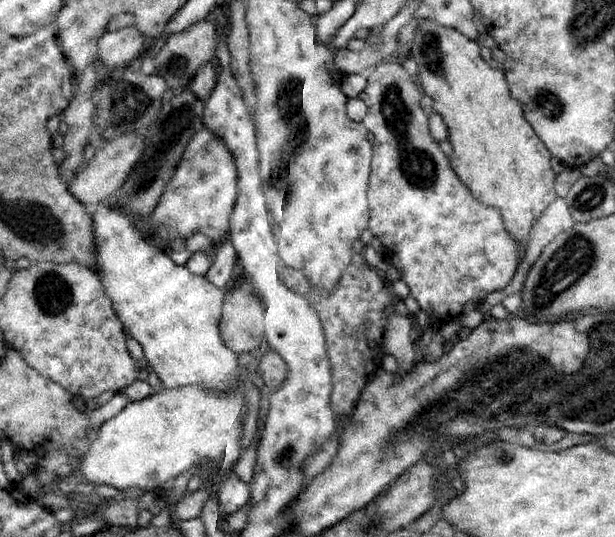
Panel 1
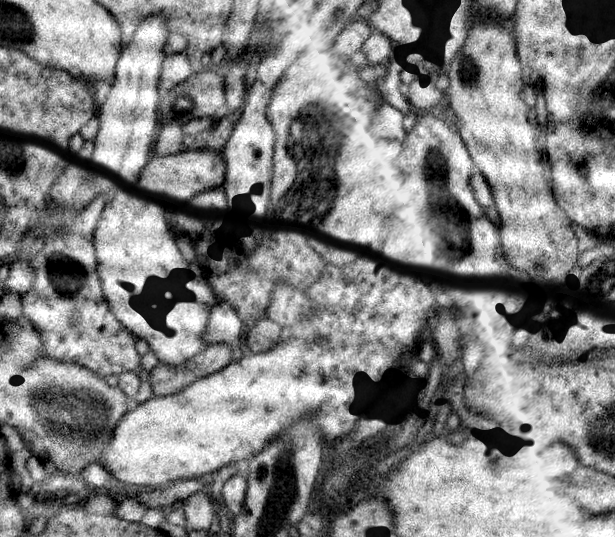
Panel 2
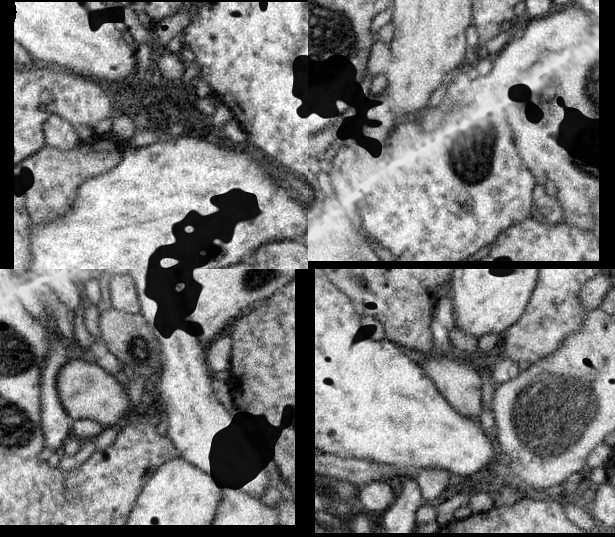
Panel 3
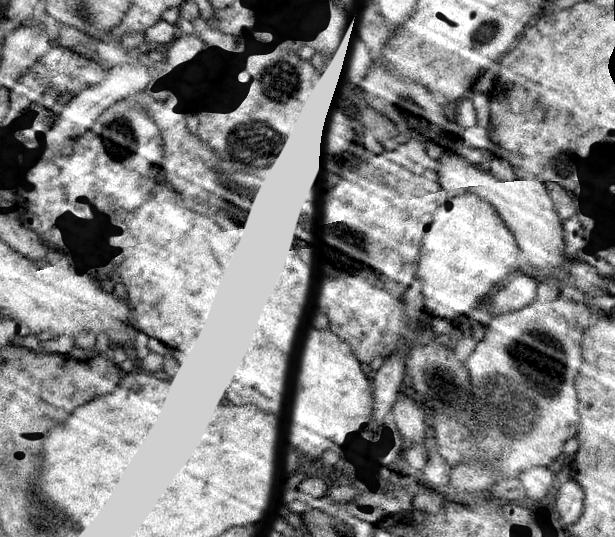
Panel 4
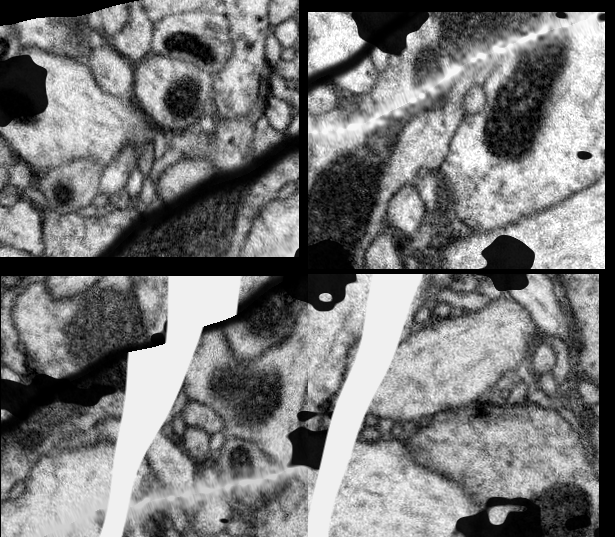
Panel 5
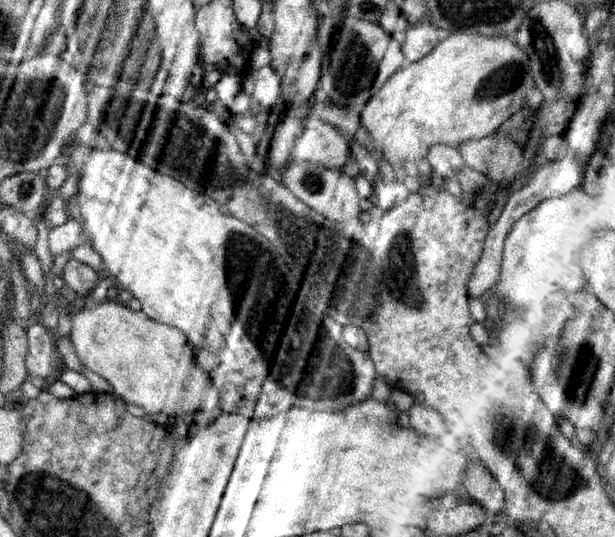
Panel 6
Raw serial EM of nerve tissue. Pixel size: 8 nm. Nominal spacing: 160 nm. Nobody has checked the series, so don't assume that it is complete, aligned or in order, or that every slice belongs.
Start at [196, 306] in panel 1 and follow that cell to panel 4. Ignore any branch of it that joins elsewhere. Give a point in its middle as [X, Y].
[467, 251]

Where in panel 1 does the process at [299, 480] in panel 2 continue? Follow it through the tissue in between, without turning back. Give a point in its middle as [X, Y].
[300, 418]

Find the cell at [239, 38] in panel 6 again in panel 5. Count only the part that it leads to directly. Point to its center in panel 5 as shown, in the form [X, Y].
[7, 354]

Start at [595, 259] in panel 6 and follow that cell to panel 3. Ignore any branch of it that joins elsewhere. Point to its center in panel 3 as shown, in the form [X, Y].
[206, 436]

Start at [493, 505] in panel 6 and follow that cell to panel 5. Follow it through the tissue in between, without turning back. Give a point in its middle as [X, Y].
[383, 261]

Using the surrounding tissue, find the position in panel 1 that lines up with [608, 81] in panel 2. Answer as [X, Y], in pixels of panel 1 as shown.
[564, 19]

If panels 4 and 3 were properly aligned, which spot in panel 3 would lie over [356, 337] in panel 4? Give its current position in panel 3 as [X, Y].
[414, 344]

